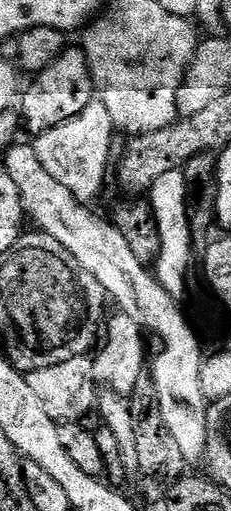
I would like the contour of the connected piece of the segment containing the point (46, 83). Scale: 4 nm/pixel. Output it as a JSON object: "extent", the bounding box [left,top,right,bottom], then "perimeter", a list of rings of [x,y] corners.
{"extent":[21,45,96,136],"perimeter":[[[71,45],[59,54],[57,61],[49,65],[44,71],[34,76],[31,88],[24,90],[21,95],[21,119],[32,131],[32,136],[43,135],[49,129],[77,117],[96,98],[95,82],[91,79],[89,61],[85,57],[82,46]]]}

